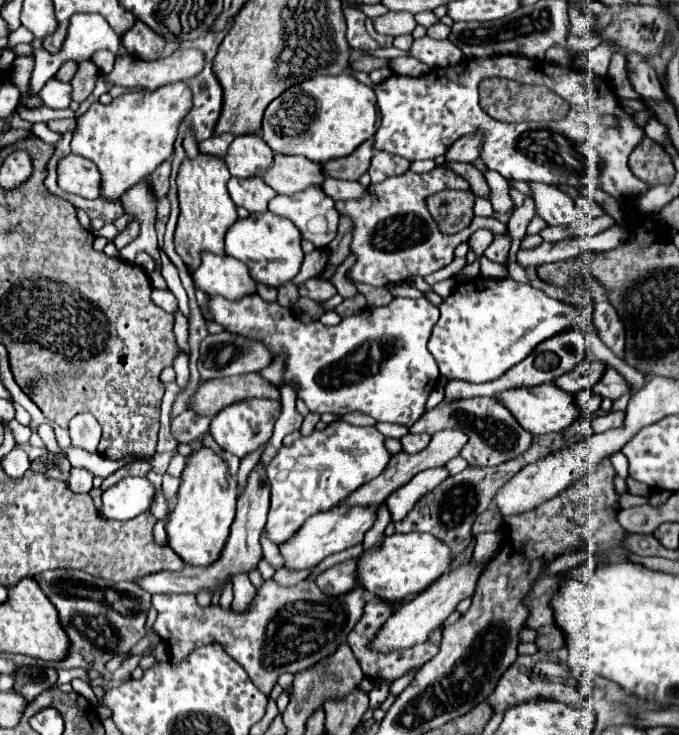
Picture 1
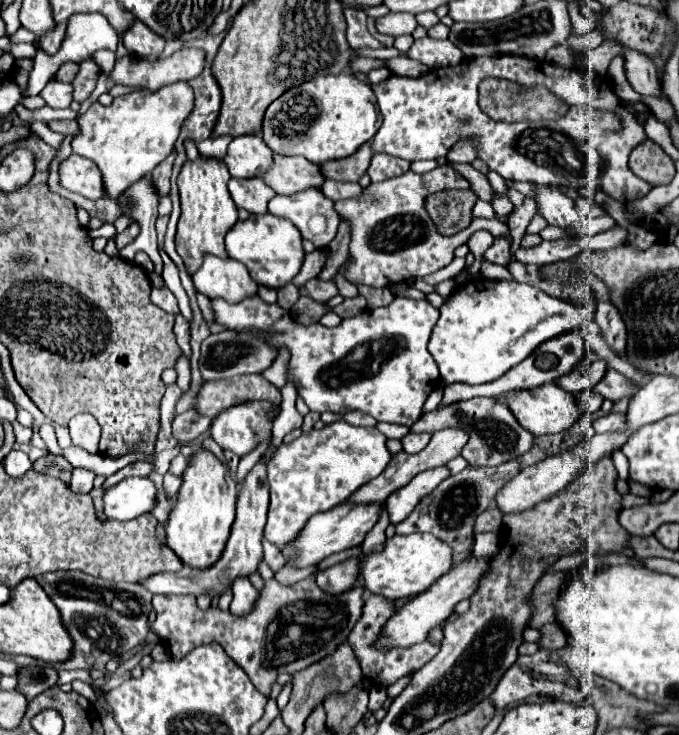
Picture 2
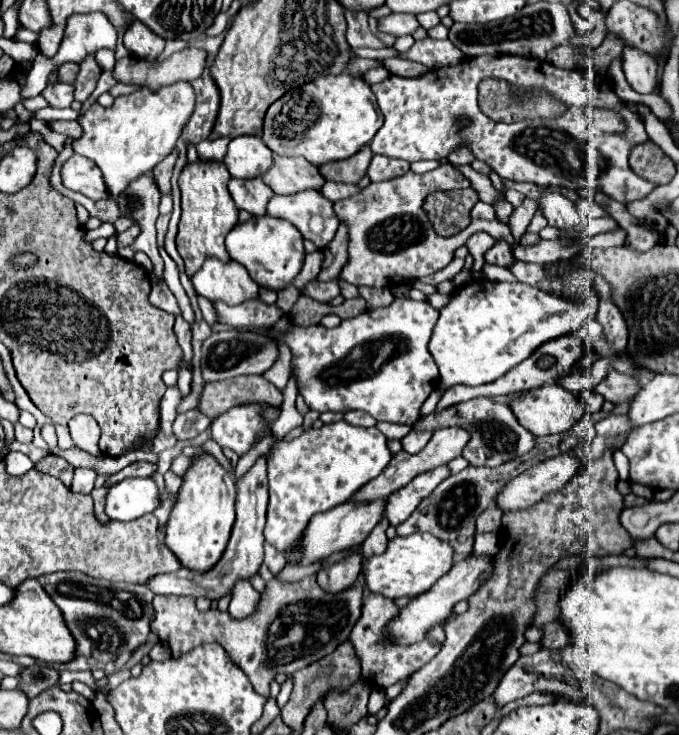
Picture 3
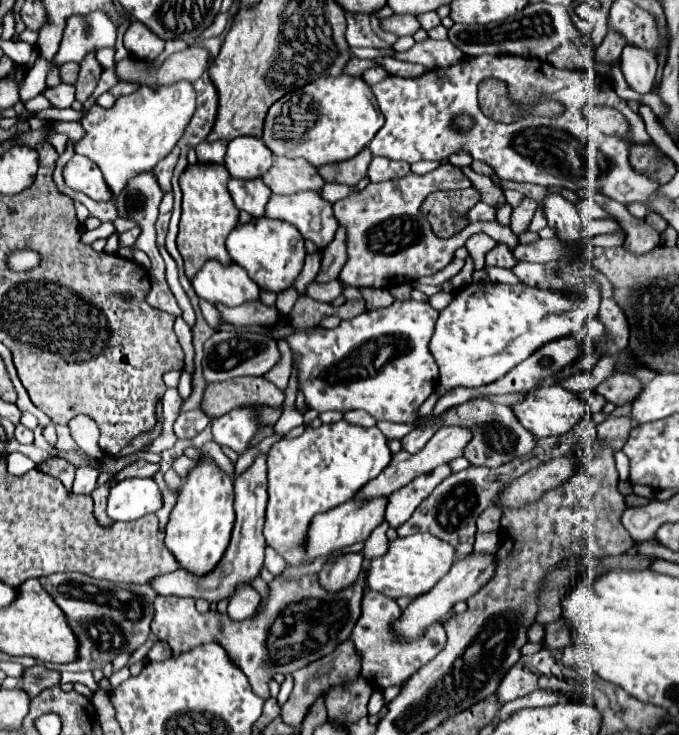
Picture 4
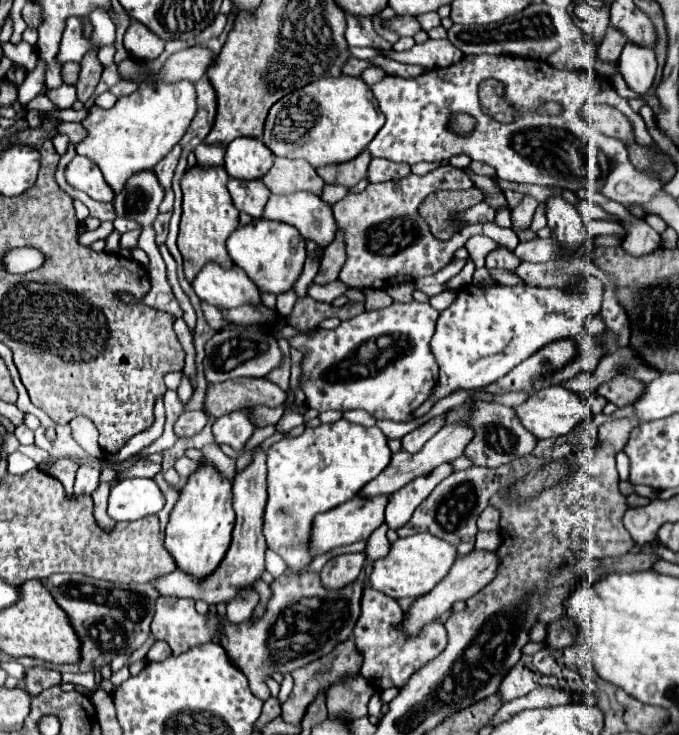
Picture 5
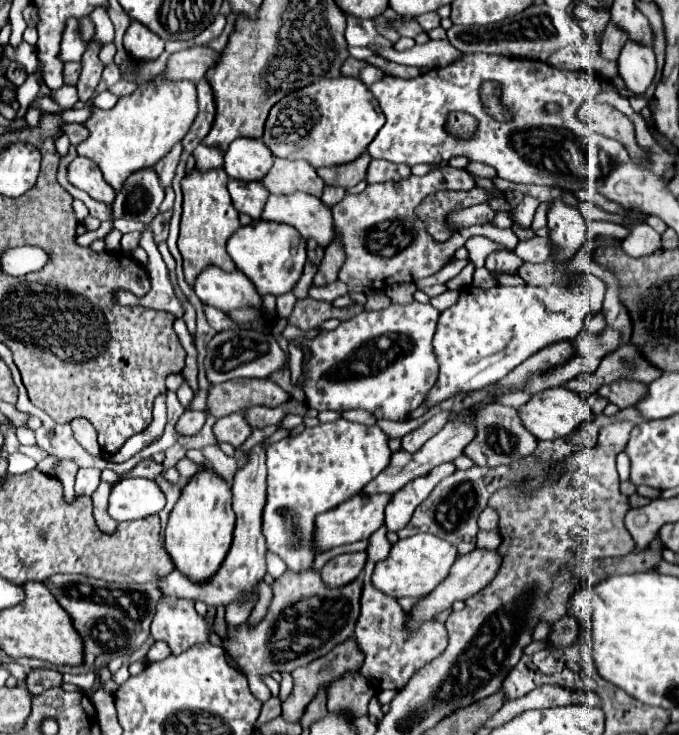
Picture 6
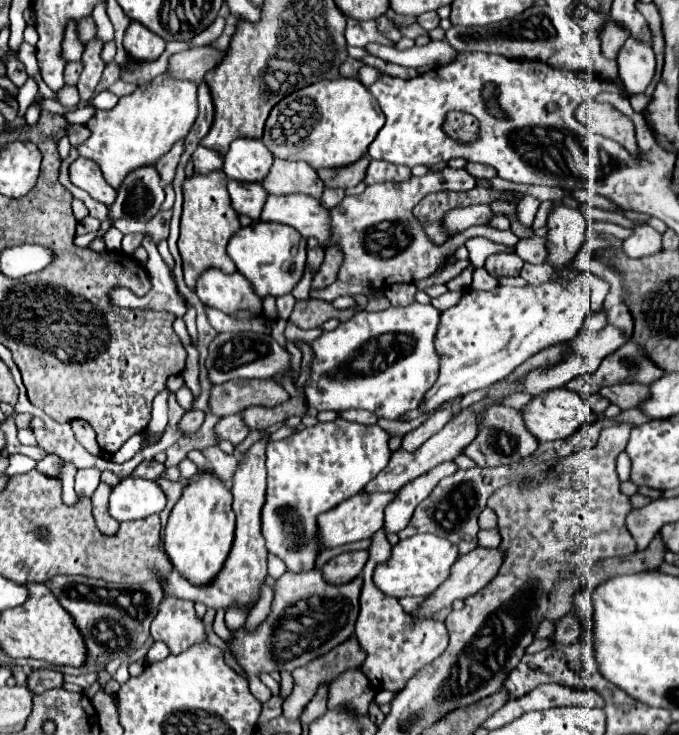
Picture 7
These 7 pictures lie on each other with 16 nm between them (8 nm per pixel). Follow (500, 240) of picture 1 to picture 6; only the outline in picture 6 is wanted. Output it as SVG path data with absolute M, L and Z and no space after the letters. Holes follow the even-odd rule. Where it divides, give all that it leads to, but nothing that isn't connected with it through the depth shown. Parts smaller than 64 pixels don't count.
M500 250L500 252L494 252L486 258L486 270L488 272L502 272L502 274L512 274L516 276L518 274L518 268L522 266L522 260L514 254L514 252L508 252L508 250Z

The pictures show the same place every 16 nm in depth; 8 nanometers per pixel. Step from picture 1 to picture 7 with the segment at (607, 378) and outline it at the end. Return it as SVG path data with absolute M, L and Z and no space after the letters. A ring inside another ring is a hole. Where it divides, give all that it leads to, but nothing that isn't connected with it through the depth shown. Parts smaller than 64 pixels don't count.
M626 382L626 384L616 384L616 386L606 386L600 390L602 396L608 396L608 400L622 410L630 408L640 408L640 400L648 398L648 386Z

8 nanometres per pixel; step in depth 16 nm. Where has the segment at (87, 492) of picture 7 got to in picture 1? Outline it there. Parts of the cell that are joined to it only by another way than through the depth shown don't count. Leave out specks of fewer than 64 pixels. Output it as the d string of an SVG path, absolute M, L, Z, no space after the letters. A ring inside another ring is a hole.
M72 468L68 488L72 492L90 492L92 490L92 480L94 480L92 472L88 472L84 468Z

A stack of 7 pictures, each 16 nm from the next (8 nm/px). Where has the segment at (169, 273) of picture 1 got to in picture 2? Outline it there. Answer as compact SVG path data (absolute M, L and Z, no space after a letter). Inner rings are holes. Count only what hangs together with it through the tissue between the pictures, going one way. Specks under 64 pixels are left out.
M160 250L160 256L162 256L162 260L164 260L164 272L162 272L162 278L164 278L166 286L170 288L170 292L176 296L182 316L184 316L188 322L192 322L192 308L190 308L188 296L186 296L186 292L184 292L182 284L180 284L180 278L178 278L178 268L176 268L176 264L168 258L168 254L166 254L164 250Z

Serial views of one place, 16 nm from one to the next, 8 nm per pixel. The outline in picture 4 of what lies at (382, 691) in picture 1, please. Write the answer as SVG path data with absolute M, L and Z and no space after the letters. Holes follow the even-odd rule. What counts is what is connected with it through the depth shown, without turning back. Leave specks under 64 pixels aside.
M374 690L372 698L370 698L370 702L368 702L368 714L370 714L372 718L378 718L378 714L380 714L380 710L382 710L382 706L384 706L382 690Z

